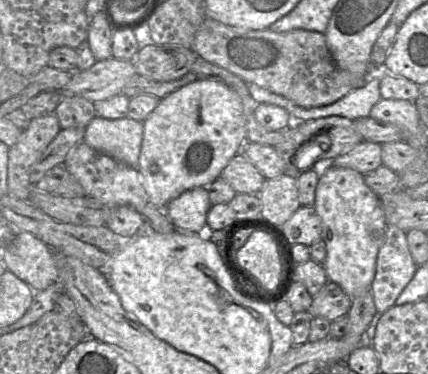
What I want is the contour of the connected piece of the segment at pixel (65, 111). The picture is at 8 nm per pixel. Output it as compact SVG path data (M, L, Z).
M81 96L63 97L55 114L61 129L86 127L96 116L93 102Z

